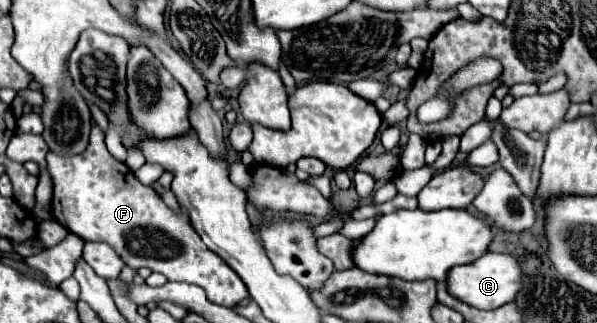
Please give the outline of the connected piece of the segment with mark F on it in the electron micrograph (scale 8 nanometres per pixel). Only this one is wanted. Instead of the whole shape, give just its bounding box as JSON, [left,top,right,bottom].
[47,125,249,305]

